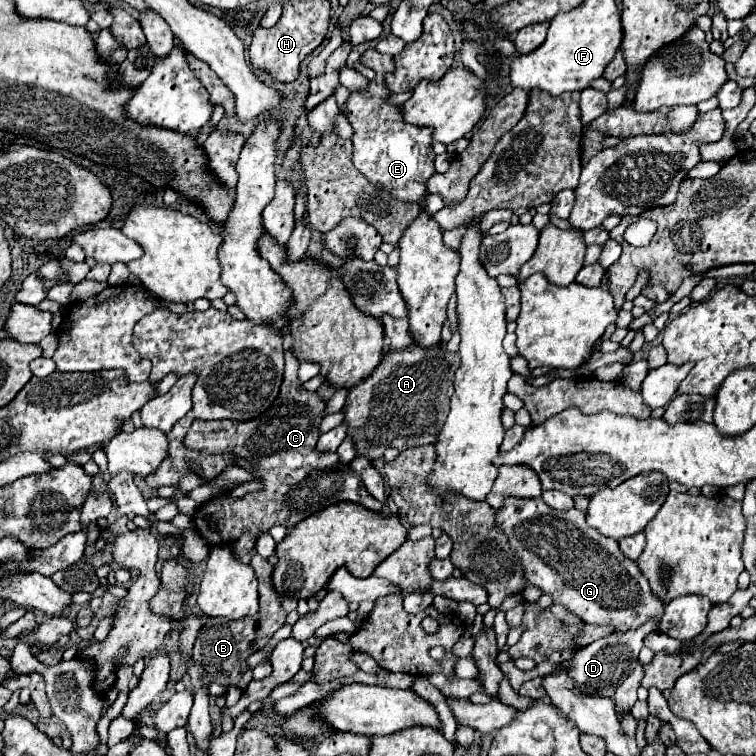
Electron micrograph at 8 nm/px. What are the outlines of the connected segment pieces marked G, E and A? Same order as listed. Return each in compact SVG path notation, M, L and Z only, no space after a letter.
M514 496L506 498L506 504L496 510L494 526L506 534L510 548L524 568L524 578L528 584L542 590L542 594L552 596L554 604L562 604L572 614L576 614L582 622L594 626L612 626L614 632L626 632L630 628L642 626L646 620L654 620L660 626L660 620L666 610L666 602L658 600L654 592L650 592L648 580L640 572L638 564L630 558L622 556L618 542L598 534L584 520L582 510L554 510L544 504L542 498L518 500Z
M368 48L362 52L360 62L376 72L376 78L370 82L366 92L352 94L346 102L348 122L354 128L352 144L354 166L374 184L390 192L396 200L404 202L420 202L426 196L426 182L436 172L434 170L434 152L432 152L432 130L420 128L402 122L398 106L390 106L384 102L390 92L384 86L384 72L394 70L392 56L380 54L376 48Z
M416 342L402 352L388 352L384 354L380 366L352 392L348 392L346 404L342 408L344 420L348 428L348 436L354 440L356 456L368 456L372 462L382 458L386 448L410 448L410 446L424 446L434 444L438 432L444 426L448 414L448 400L452 394L452 378L456 368L460 366L458 354L448 354L442 348L420 348Z

